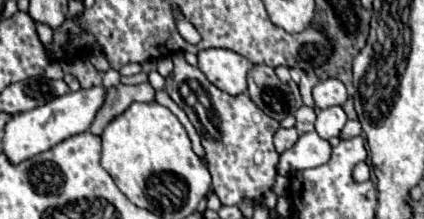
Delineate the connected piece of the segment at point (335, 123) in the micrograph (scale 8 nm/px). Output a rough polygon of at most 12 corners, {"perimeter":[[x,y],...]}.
{"perimeter":[[342,107],[316,111],[322,139],[340,135],[346,123]]}

